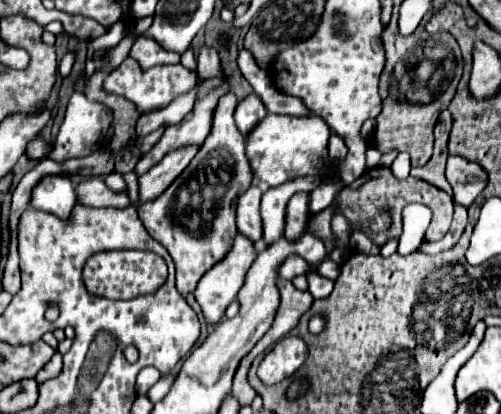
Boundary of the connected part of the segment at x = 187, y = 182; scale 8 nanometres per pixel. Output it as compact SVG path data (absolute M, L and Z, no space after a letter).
M226 93L216 107L214 123L208 139L202 143L194 161L176 177L172 193L160 195L152 201L146 201L138 207L138 215L152 233L152 237L166 247L176 265L176 287L182 295L188 295L198 285L200 277L220 263L230 251L230 243L238 233L234 223L234 203L238 195L246 191L252 183L250 161L246 159L244 137L234 123L236 97Z

